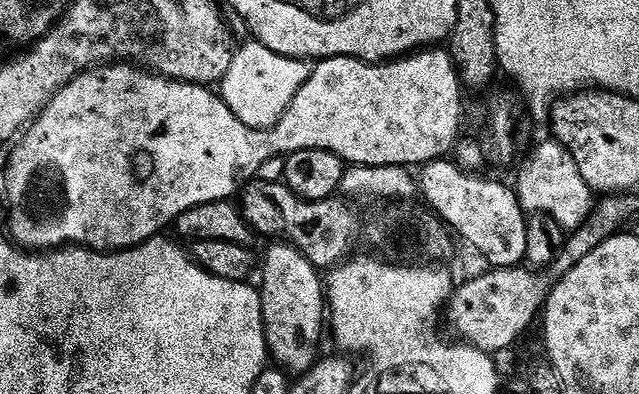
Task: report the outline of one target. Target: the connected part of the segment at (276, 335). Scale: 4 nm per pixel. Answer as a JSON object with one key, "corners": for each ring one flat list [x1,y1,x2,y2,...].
{"corners":[[277,241,262,258,258,289,262,300,264,335,271,361,292,376,301,376,321,357,320,337,326,334,326,282,298,247]]}

